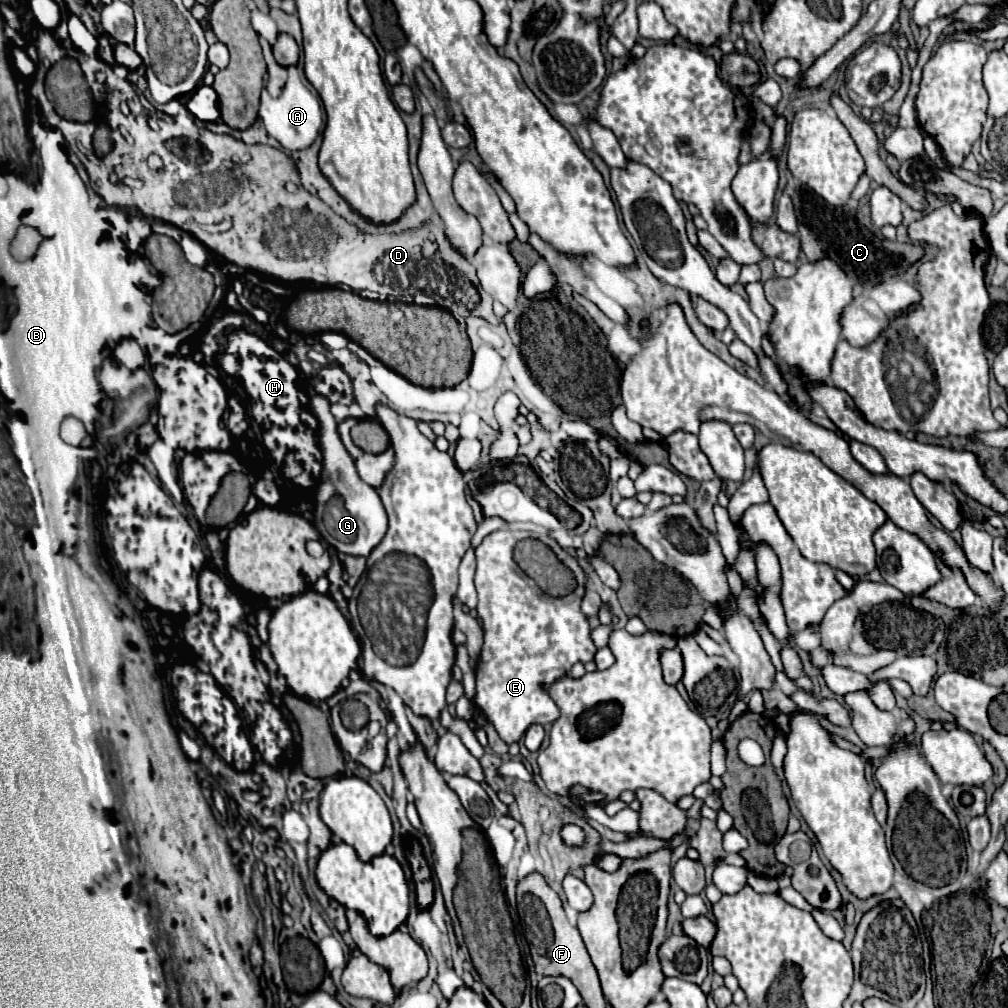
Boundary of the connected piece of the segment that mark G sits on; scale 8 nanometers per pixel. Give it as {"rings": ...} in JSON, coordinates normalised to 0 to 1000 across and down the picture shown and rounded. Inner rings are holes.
{"rings":[[[308,389],[308,405],[317,421],[315,437],[317,437],[317,444],[319,444],[319,476],[313,484],[315,510],[321,504],[321,500],[325,498],[323,506],[321,506],[321,514],[319,514],[319,520],[321,520],[319,534],[327,542],[335,544],[341,550],[365,552],[369,548],[369,544],[375,542],[379,532],[383,530],[383,524],[385,524],[383,506],[379,502],[375,488],[357,476],[351,456],[343,448],[339,435],[335,433],[335,419],[331,417],[331,413],[327,409],[327,397],[315,389]]]}

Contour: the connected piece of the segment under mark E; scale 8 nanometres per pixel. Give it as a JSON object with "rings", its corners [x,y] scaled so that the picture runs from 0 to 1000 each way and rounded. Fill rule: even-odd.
{"rings":[[[513,521],[513,528],[502,528],[498,524],[484,530],[478,540],[472,544],[472,554],[474,554],[474,565],[472,565],[472,585],[474,585],[474,611],[478,615],[480,623],[480,641],[476,647],[474,663],[472,663],[472,700],[478,704],[478,708],[484,712],[484,716],[492,722],[494,730],[506,740],[508,736],[514,736],[522,722],[528,718],[548,718],[554,710],[556,704],[550,698],[550,694],[544,688],[544,681],[536,679],[548,679],[550,675],[562,671],[562,667],[567,663],[571,657],[585,657],[591,649],[591,641],[585,635],[585,621],[581,611],[575,605],[575,597],[579,591],[579,581],[581,581],[581,567],[573,562],[571,554],[563,552],[552,536],[548,536],[542,528],[535,527],[530,521],[525,523]],[[521,534],[533,535],[540,538],[552,552],[554,556],[569,569],[571,573],[571,583],[562,591],[562,593],[550,593],[544,591],[536,585],[536,581],[516,565],[516,562],[510,556],[510,543],[514,536]]]}

